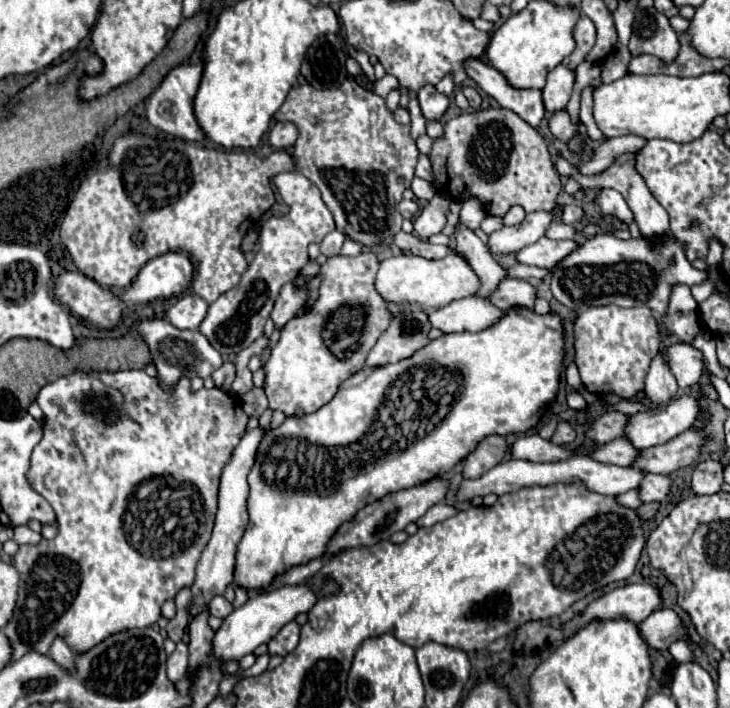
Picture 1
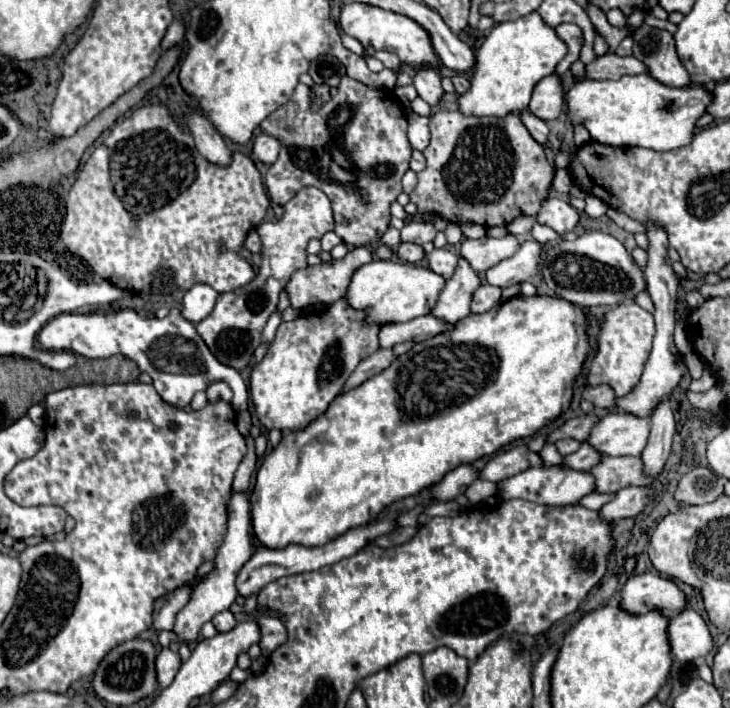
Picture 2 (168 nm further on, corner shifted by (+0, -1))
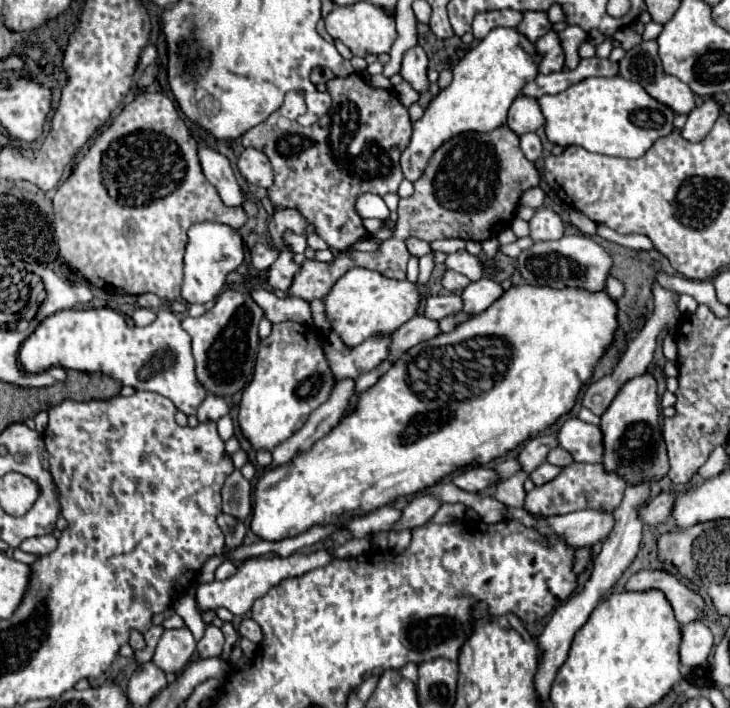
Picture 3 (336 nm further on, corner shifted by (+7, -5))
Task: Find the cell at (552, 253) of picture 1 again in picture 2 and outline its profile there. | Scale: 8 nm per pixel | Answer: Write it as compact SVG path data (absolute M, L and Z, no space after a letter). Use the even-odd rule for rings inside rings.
M527 239L517 251L515 255L503 259L499 265L495 265L493 269L489 269L485 273L485 281L493 287L511 287L517 285L521 281L527 281L531 275L537 273L539 267L539 259L541 259L543 247L541 243Z

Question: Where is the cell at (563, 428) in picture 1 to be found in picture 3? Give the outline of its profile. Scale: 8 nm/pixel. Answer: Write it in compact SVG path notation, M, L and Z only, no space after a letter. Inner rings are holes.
M554 447L548 453L548 459L546 461L552 463L552 465L560 465L560 467L568 467L568 465L574 463L574 459L570 457L570 453L566 453L566 449L562 449L562 447Z

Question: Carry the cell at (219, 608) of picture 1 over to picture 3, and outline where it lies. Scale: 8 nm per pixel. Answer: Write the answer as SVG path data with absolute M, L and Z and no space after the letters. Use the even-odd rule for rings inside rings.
M206 625L206 633L202 641L198 641L198 655L200 657L218 657L222 653L224 633L216 625Z

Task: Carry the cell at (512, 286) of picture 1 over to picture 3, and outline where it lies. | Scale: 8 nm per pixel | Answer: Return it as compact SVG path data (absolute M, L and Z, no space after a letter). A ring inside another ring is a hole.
M448 293L448 295L434 295L426 299L426 309L424 315L430 319L442 319L450 313L462 311L462 297L458 293Z

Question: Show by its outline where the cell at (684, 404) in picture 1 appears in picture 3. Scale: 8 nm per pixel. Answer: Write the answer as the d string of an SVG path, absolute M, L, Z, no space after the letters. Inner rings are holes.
M578 417L568 419L558 431L558 441L568 449L574 461L602 463L602 429L592 423L584 423Z

